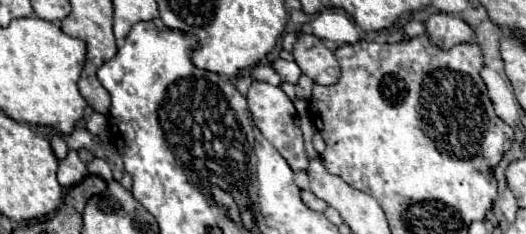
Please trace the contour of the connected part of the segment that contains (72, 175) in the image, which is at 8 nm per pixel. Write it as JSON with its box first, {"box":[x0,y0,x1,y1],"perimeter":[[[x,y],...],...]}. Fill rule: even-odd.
{"box":[57,151,87,187],"perimeter":[[[69,151],[67,157],[63,161],[59,161],[59,169],[57,169],[57,181],[61,187],[73,187],[77,185],[85,175],[87,175],[87,167],[85,163],[77,157],[77,151]]]}

